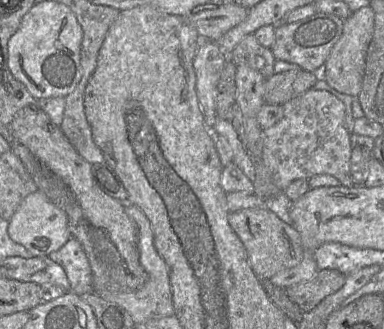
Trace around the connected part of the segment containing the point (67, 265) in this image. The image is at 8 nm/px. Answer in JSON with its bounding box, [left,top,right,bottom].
[48,238,93,295]

